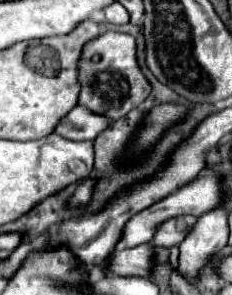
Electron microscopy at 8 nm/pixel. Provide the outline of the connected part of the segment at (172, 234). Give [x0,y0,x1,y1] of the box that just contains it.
[153,216,197,248]

